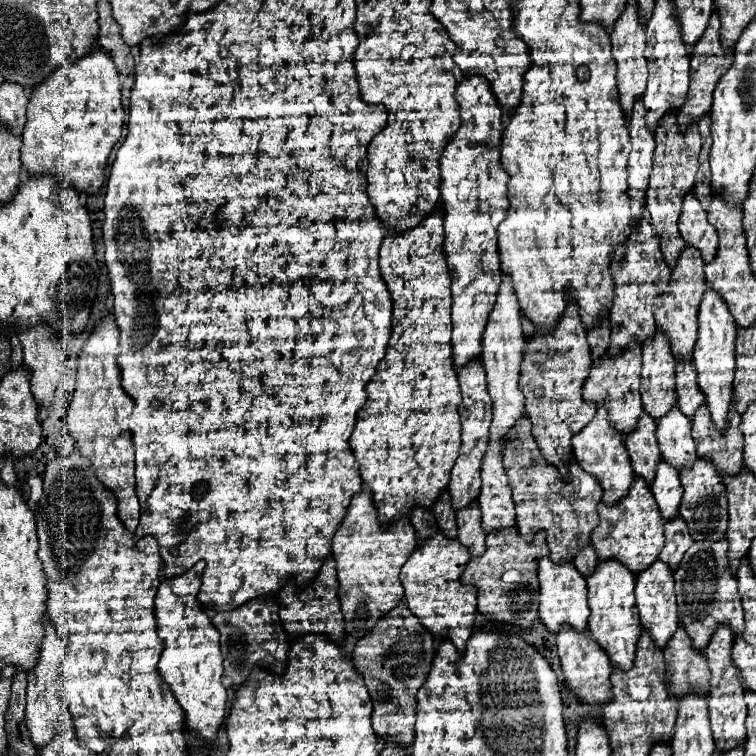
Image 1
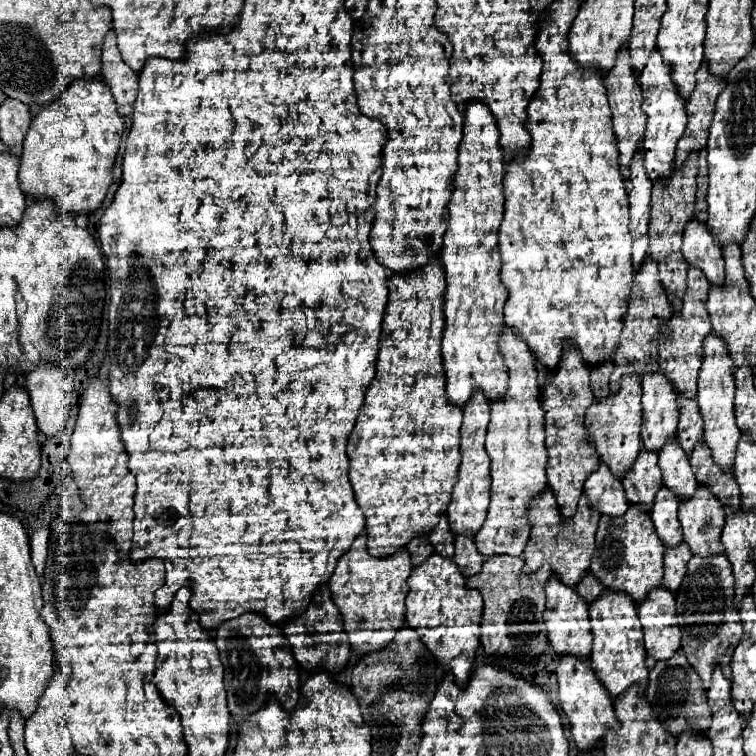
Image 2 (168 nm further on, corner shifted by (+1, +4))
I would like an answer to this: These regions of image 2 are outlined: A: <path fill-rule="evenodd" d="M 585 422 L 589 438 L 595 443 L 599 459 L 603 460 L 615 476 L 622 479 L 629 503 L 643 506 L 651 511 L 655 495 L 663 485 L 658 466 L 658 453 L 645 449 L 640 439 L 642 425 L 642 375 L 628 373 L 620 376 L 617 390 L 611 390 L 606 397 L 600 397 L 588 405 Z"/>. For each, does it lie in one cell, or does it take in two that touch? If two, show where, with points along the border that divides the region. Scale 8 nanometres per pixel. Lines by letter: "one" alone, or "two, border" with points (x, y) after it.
A: two, border (641, 444), (635, 458), (625, 469), (622, 479)

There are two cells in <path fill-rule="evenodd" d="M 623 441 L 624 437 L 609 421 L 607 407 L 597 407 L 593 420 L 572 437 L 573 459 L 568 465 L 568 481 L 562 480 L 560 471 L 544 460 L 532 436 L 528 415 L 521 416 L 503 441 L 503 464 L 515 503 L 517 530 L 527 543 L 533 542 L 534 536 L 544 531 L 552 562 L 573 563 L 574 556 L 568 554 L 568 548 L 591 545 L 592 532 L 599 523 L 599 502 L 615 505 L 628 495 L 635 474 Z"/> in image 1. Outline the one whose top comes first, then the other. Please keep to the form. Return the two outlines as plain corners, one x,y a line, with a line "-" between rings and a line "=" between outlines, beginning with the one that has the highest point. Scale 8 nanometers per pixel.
605,405
597,407
593,420
585,428
579,430
571,440
573,459
576,459
576,463
584,472
589,472
597,478
597,483
600,483
603,491
601,502
605,505
615,505
625,498
635,477
623,441
624,437
611,425
=
528,415
521,416
503,443
503,464
512,489
518,532
527,543
531,543
538,532
544,531
550,560
556,564
573,563
574,556
568,554
568,548
591,545
592,532
599,523
597,507
603,496
600,483
592,474
584,472
576,459
572,459
568,465
568,481
562,480
560,471
544,460
540,453
532,436

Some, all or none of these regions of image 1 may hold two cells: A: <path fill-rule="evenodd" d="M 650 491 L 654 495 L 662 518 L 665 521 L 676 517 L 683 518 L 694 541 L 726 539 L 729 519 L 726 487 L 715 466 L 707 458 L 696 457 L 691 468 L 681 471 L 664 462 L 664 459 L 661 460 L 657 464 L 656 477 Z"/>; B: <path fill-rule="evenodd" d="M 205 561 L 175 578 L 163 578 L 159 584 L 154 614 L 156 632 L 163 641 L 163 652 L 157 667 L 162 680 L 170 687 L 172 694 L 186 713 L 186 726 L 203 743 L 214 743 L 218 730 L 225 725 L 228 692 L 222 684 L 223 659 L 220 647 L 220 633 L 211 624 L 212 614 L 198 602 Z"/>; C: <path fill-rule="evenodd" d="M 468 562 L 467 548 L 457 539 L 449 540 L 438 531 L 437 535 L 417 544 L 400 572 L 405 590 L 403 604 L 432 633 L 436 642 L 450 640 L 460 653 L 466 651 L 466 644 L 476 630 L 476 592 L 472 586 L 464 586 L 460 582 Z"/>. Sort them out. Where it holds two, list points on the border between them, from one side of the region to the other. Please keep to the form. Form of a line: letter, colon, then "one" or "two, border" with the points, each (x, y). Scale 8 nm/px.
A: two, border (679, 471), (678, 479), (682, 488), (678, 507), (679, 516)
B: one
C: one

